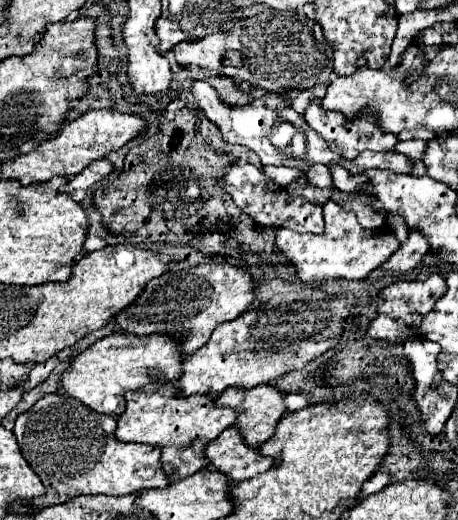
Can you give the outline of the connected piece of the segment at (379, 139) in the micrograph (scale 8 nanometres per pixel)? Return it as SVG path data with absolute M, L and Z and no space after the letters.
M312 102L306 112L304 112L304 118L308 118L308 124L328 142L330 150L340 154L342 158L346 160L352 160L356 158L360 152L364 150L374 150L374 152L386 152L386 150L392 150L394 144L398 142L396 136L388 136L386 132L380 132L372 120L344 120L344 116L340 116L340 112L324 112L320 108L318 102Z

